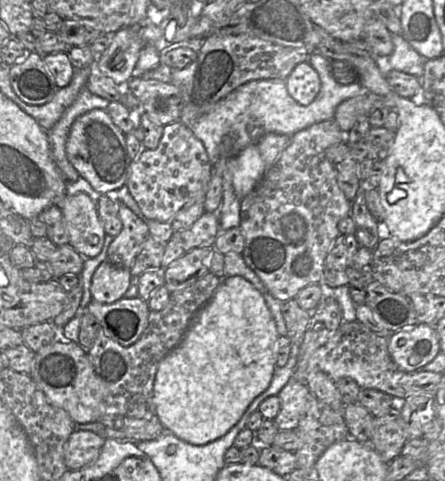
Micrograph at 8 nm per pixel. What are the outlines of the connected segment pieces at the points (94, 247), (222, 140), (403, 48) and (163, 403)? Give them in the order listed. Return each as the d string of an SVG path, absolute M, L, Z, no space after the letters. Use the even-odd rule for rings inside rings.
M85 191L68 193L57 205L69 235L69 244L83 257L94 258L102 251L106 232L97 204Z
M319 52L309 54L308 63L318 72L321 89L312 103L303 106L288 93L286 80L261 79L249 81L220 100L211 111L200 114L192 102L185 102L180 121L185 124L205 146L210 164L215 167L221 156L237 156L249 145L257 145L268 133L293 136L313 124L334 119L337 106L365 92L359 80L349 85L338 83L332 73L331 60Z
M392 34L393 52L386 57L378 57L376 62L380 71L385 75L390 70L397 70L423 77L425 58L423 58L402 35Z
M243 277L222 278L211 299L192 318L180 343L159 362L153 387L154 414L166 433L198 446L226 435L254 399L269 387L276 369L278 338L263 295Z

